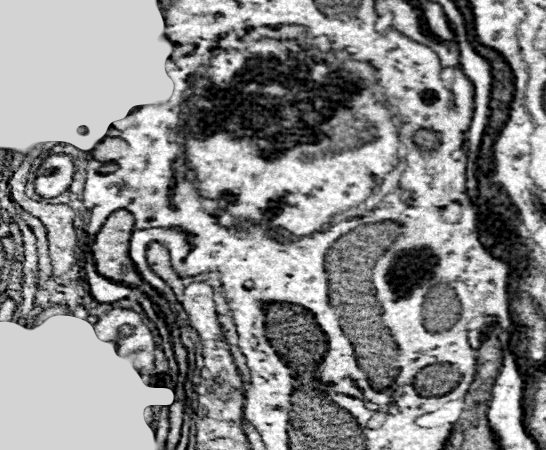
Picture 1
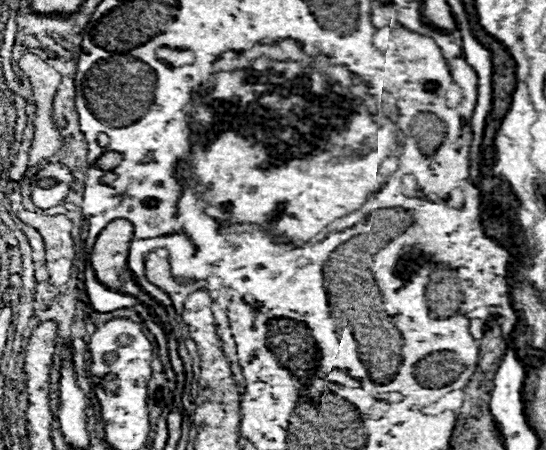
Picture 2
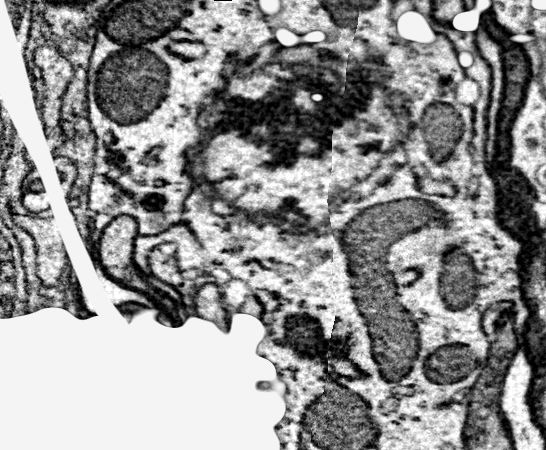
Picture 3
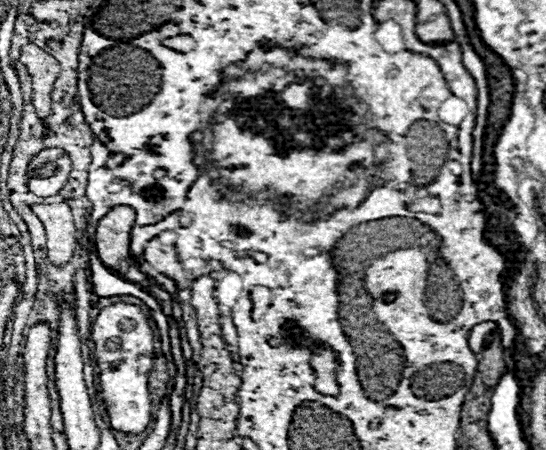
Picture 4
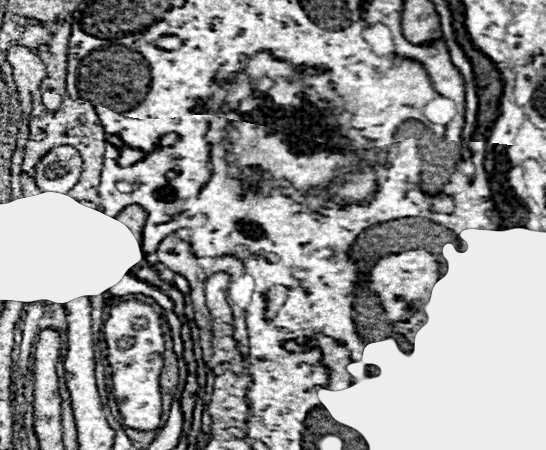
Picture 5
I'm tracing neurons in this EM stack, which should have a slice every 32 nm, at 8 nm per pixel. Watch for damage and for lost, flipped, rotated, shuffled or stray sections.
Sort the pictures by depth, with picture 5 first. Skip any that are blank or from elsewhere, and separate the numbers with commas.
5, 4, 3, 2, 1

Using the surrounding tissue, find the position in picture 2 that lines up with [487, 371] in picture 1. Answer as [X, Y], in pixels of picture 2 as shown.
[489, 360]

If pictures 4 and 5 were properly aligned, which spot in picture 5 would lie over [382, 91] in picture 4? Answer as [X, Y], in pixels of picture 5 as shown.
[370, 91]

